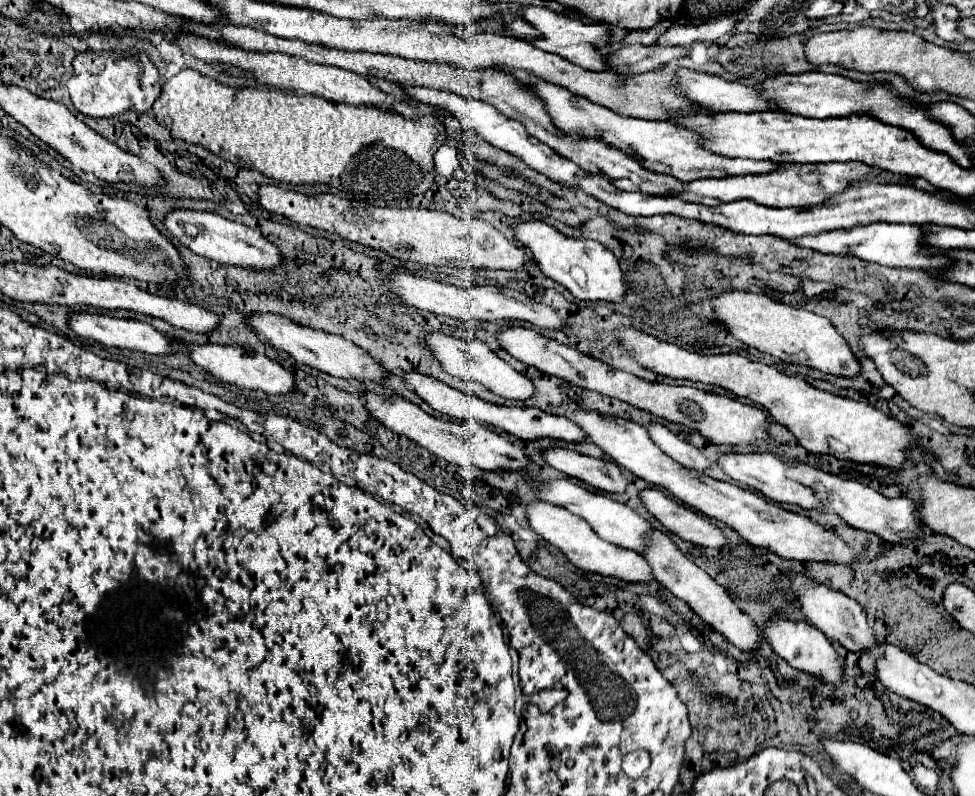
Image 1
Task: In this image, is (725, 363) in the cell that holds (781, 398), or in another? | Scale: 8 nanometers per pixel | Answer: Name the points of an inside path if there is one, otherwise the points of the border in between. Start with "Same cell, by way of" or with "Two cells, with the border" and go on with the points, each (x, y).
Same cell, by way of (752, 378)

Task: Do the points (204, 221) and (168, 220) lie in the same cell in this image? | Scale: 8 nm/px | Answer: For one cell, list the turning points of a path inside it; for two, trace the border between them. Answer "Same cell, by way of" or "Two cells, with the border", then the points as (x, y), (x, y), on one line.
Same cell, by way of (172, 217)

